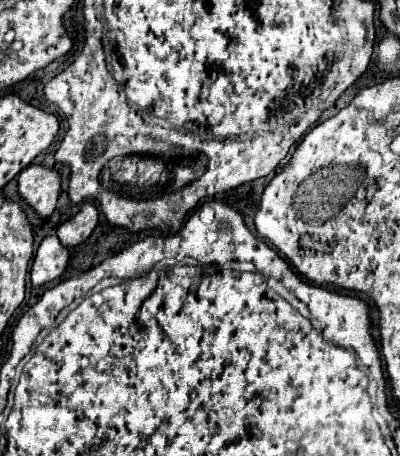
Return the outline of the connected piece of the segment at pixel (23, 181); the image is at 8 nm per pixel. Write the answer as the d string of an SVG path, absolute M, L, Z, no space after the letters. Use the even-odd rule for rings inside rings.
M32 164L18 176L18 194L40 218L48 218L60 194L60 174L46 166Z

